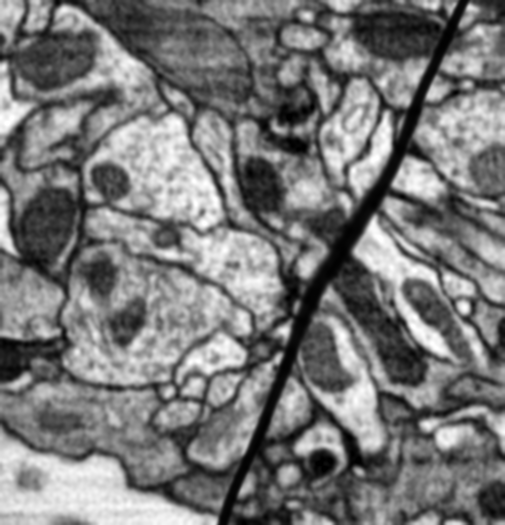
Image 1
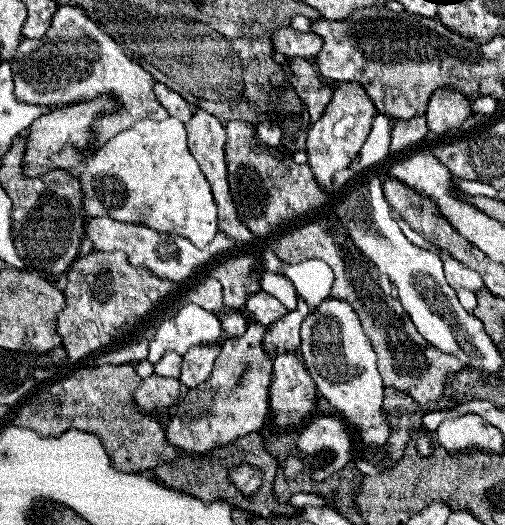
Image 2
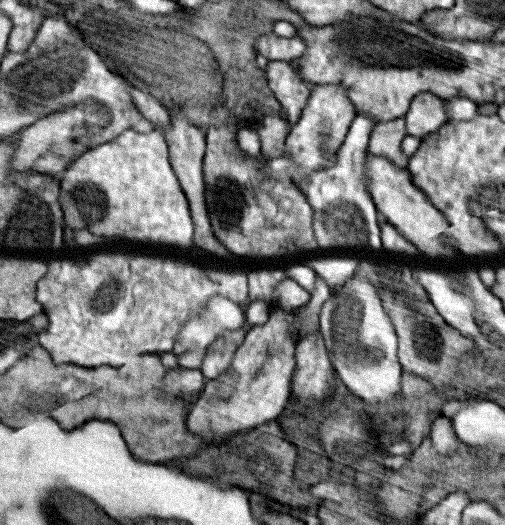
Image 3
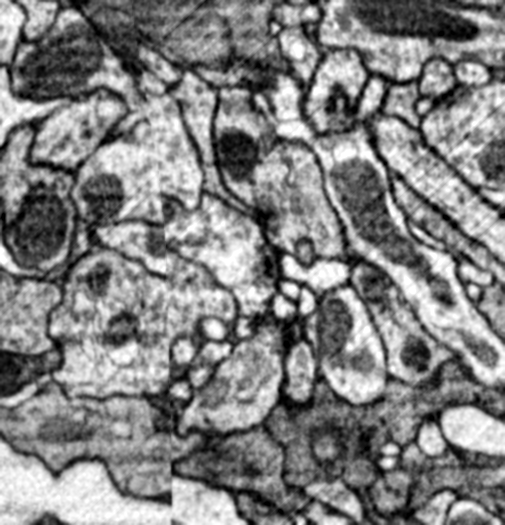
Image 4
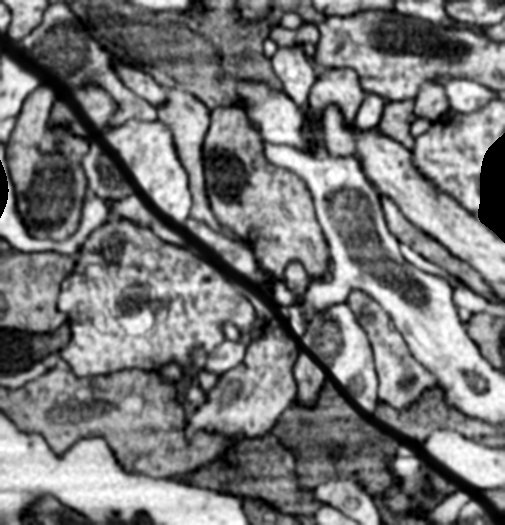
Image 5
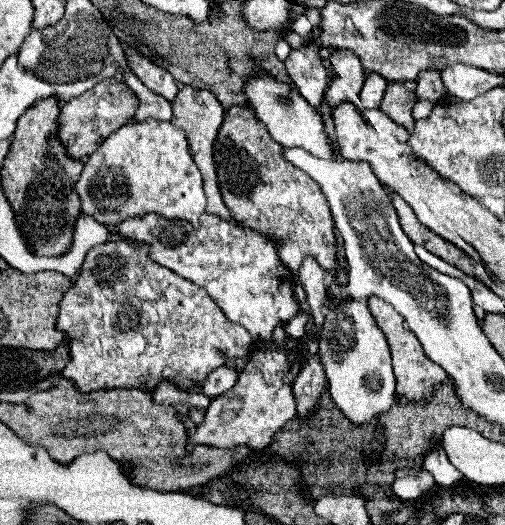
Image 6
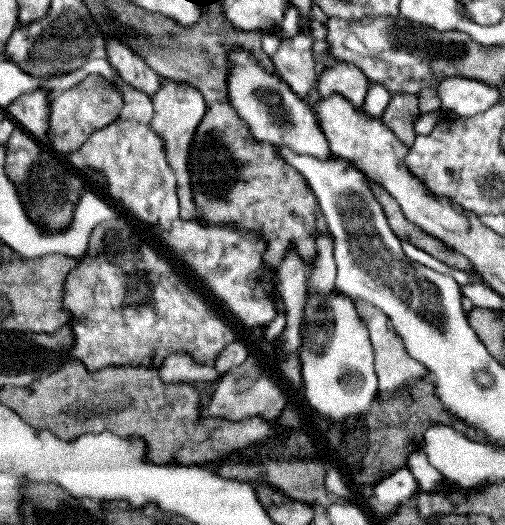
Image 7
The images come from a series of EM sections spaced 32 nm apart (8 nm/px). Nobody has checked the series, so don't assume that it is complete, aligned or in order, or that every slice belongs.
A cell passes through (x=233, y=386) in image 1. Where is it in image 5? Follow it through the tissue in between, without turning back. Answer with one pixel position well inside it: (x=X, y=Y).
(x=207, y=381)

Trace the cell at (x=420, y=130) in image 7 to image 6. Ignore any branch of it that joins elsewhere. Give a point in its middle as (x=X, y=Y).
(x=425, y=108)

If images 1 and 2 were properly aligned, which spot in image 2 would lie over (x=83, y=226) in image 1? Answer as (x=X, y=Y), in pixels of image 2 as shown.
(x=83, y=236)

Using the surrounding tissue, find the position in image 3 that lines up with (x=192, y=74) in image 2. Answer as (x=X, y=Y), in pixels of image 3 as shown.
(x=174, y=84)

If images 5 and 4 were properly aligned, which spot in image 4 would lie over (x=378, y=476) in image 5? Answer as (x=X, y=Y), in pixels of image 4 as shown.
(x=367, y=472)

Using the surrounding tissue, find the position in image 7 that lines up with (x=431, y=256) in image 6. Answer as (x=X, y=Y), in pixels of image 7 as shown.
(x=418, y=252)

